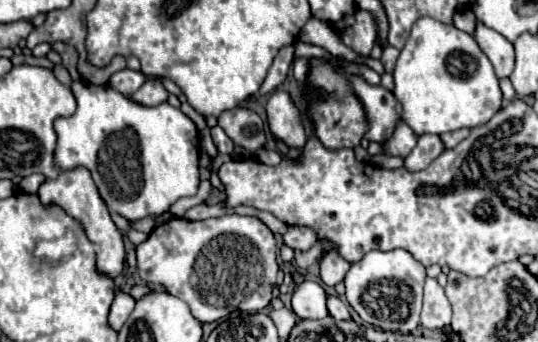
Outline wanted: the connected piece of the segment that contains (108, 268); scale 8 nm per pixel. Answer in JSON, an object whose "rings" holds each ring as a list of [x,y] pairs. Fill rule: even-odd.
{"rings":[[[77,167],[73,171],[65,171],[59,173],[57,179],[47,179],[41,189],[39,189],[39,199],[43,201],[43,205],[59,205],[67,215],[71,215],[85,231],[87,239],[95,245],[97,249],[97,271],[107,275],[107,277],[117,277],[123,267],[125,267],[125,247],[123,247],[123,235],[121,231],[115,227],[115,223],[109,217],[109,209],[103,203],[91,175],[87,169]]]}

